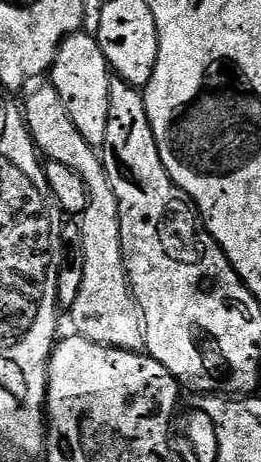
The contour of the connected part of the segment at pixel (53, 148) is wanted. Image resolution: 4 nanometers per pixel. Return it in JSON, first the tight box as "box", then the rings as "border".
{"box":[23,81,145,351],"border":[[[45,81],[30,93],[26,99],[23,99],[23,114],[25,117],[25,124],[29,127],[29,132],[33,138],[33,143],[37,146],[38,152],[48,161],[59,161],[63,165],[67,165],[67,169],[71,169],[75,173],[79,173],[79,177],[85,185],[85,194],[87,196],[85,200],[85,207],[81,210],[79,216],[79,226],[81,228],[81,237],[83,245],[83,257],[86,259],[83,264],[83,281],[79,288],[79,295],[75,299],[75,303],[71,308],[71,314],[73,314],[73,327],[72,330],[76,334],[87,337],[87,341],[95,341],[99,345],[107,345],[108,347],[114,347],[115,349],[123,349],[124,351],[145,351],[145,320],[141,318],[141,311],[137,308],[137,302],[133,296],[133,290],[129,284],[129,278],[127,277],[127,269],[125,268],[125,262],[123,261],[123,241],[121,240],[121,230],[119,229],[119,197],[115,197],[115,189],[111,189],[111,181],[107,177],[107,169],[105,163],[101,159],[98,148],[93,147],[86,139],[83,138],[83,133],[79,133],[79,129],[75,129],[75,121],[71,121],[71,113],[67,113],[67,105],[63,105],[63,97],[59,97],[59,93],[53,88],[52,82]]]}

